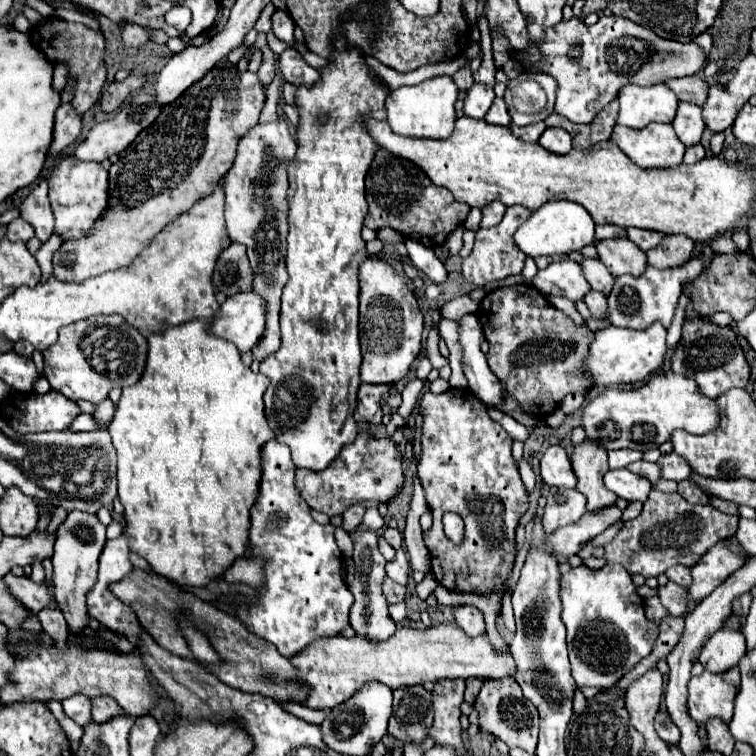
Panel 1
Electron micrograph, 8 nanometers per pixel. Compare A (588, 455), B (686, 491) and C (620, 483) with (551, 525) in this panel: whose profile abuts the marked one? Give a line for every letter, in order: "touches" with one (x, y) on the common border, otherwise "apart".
A: touches (585, 497)
B: apart
C: apart

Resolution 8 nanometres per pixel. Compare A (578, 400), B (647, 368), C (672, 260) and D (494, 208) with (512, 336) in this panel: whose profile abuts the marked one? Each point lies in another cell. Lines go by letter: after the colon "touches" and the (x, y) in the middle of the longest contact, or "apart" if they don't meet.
A: touches (569, 393)
B: touches (584, 358)
C: apart
D: apart

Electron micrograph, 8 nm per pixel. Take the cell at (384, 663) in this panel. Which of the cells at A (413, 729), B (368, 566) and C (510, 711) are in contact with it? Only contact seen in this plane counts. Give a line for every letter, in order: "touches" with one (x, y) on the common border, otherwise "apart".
A: touches (407, 686)
B: touches (380, 640)
C: touches (499, 678)

